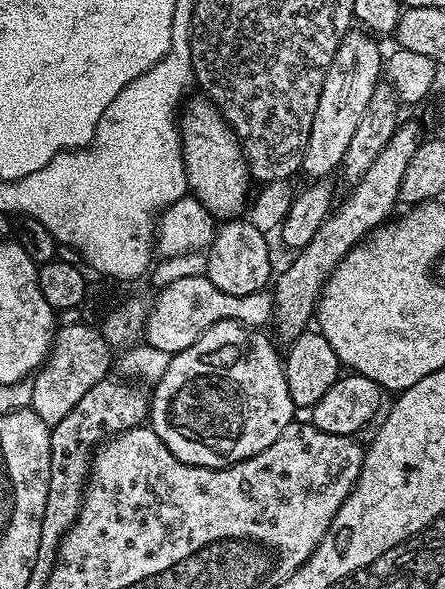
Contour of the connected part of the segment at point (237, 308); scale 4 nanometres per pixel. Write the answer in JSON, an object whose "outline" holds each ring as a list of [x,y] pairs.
{"outline":[[[200,275],[176,280],[174,284],[168,284],[167,287],[159,289],[155,294],[154,303],[151,301],[148,306],[144,334],[145,337],[150,337],[147,338],[149,345],[156,346],[171,356],[180,353],[184,348],[188,348],[214,322],[233,320],[249,328],[262,328],[262,325],[265,322],[266,324],[269,323],[274,316],[273,293],[259,292],[248,296],[232,296],[220,292],[220,288],[216,288],[216,284],[212,284],[209,278]]]}

